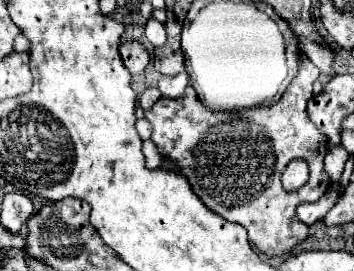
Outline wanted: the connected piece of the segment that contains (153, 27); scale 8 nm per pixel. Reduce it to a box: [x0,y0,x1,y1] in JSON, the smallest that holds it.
[146,19,166,47]

